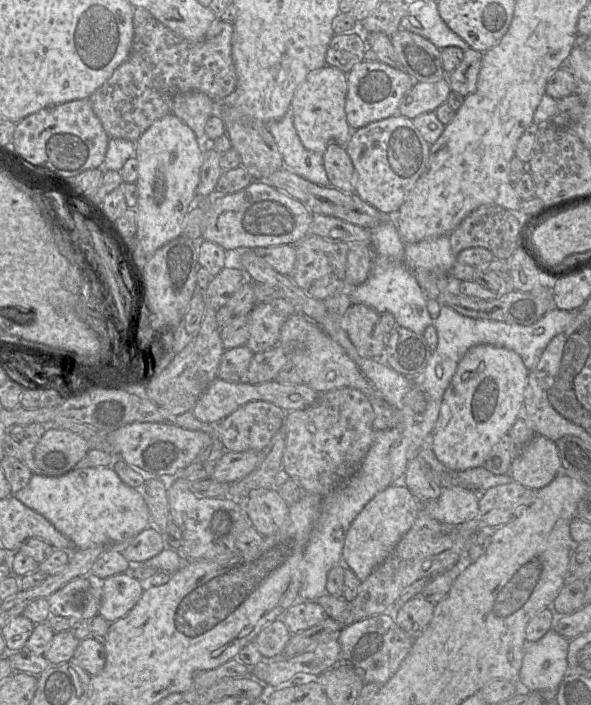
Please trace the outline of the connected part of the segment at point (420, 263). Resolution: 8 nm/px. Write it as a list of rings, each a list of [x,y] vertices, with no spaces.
[[[450,235],[405,245],[404,265],[428,298],[436,299],[447,286],[448,280],[457,280],[450,275],[455,262]]]

